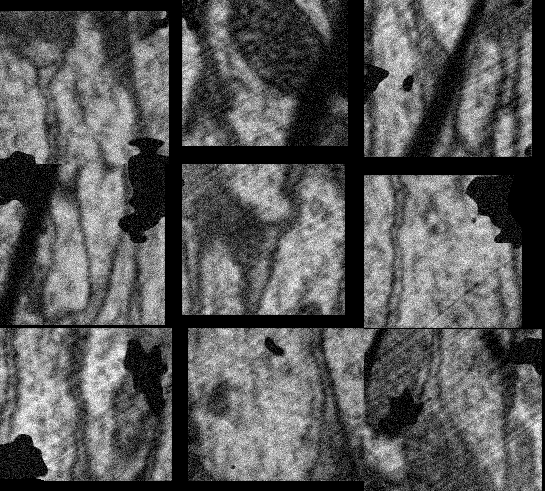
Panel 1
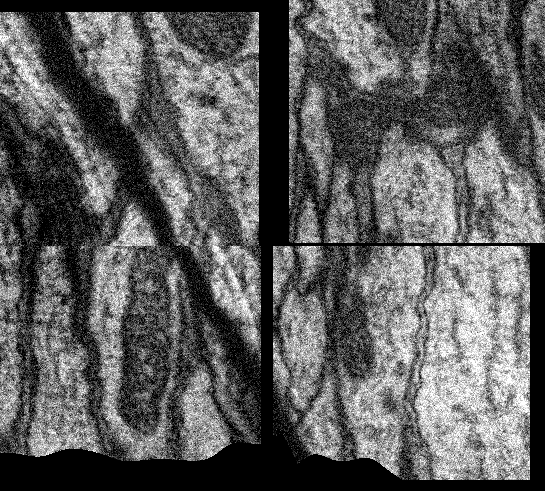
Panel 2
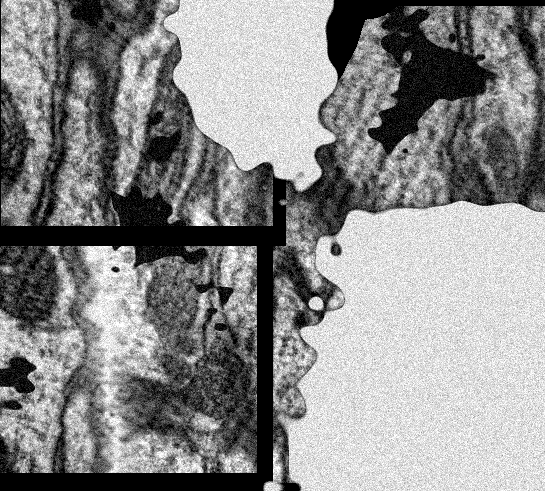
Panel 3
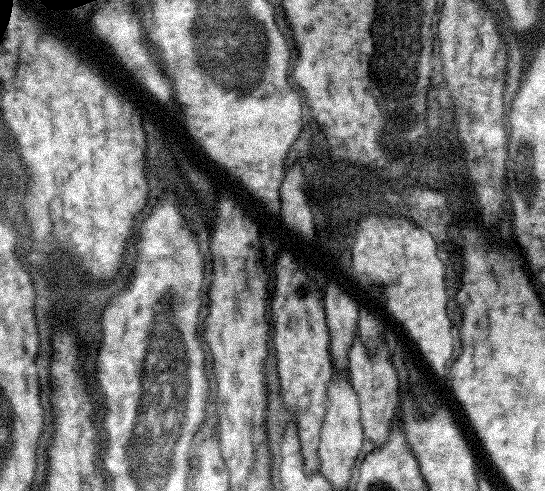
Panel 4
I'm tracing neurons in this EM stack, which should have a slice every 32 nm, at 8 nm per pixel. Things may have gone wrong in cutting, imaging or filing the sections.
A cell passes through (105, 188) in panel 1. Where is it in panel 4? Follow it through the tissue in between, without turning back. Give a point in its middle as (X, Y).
(373, 377)

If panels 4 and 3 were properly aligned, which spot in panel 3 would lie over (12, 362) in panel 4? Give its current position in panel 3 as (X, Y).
(31, 87)

